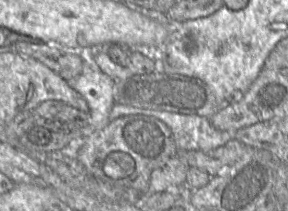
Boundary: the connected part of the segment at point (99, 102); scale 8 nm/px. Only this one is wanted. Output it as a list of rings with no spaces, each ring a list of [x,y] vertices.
[[[85,64],[82,73],[67,82],[88,103],[88,124],[80,128],[80,135],[87,140],[91,134],[103,129],[110,122],[115,81],[103,73],[96,64]]]

